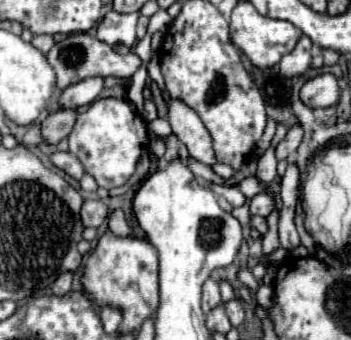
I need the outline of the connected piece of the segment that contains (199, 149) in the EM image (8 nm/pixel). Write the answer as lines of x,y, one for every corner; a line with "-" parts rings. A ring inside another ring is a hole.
167,97
167,107
167,121
171,123
177,139
187,145
189,155
205,165
213,165
215,155
211,147
211,135
209,131
205,131
205,125
201,123
199,115
181,99

